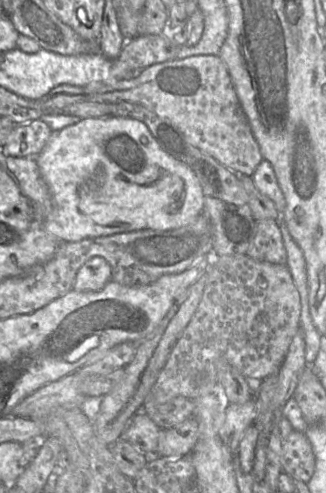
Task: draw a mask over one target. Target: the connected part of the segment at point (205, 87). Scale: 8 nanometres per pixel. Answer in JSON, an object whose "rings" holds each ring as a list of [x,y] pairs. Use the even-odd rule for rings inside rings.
{"rings":[[[218,55],[191,56],[181,60],[171,60],[151,65],[129,80],[120,80],[114,84],[89,84],[85,87],[60,85],[48,94],[68,95],[72,104],[78,102],[118,103],[122,101],[143,105],[161,119],[176,127],[186,139],[205,154],[218,160],[240,176],[252,176],[263,160],[259,145],[254,138],[249,122],[239,103],[228,70]]]}

